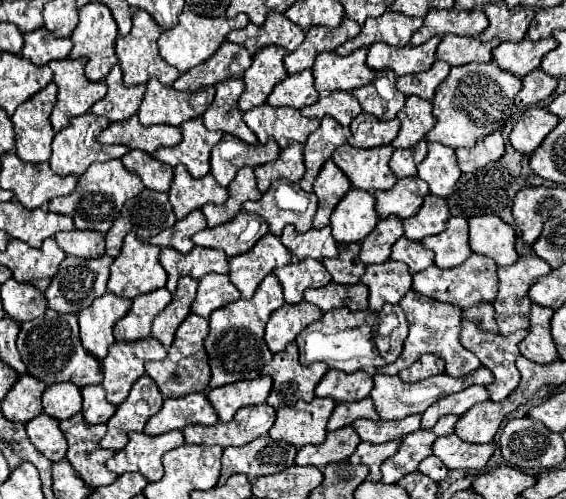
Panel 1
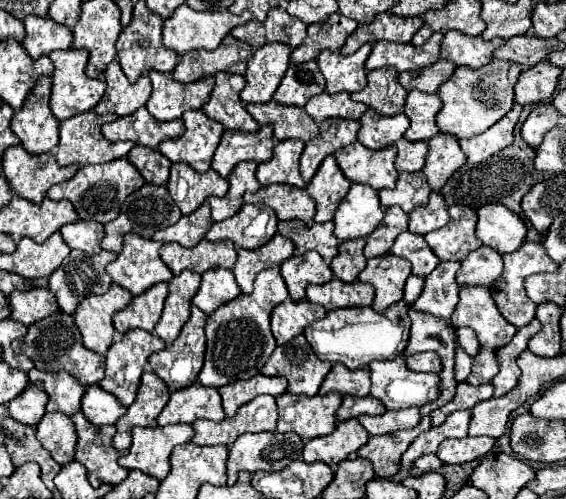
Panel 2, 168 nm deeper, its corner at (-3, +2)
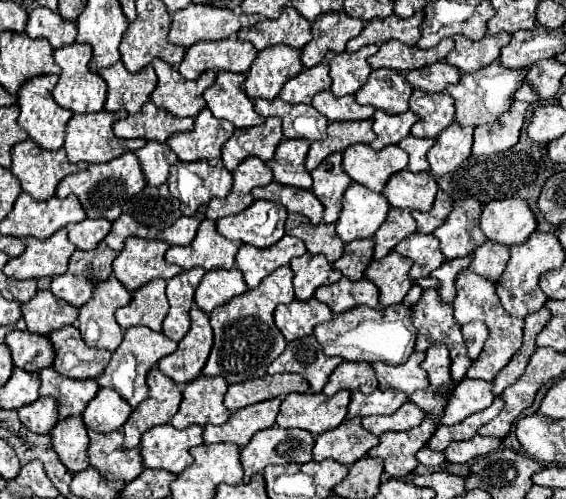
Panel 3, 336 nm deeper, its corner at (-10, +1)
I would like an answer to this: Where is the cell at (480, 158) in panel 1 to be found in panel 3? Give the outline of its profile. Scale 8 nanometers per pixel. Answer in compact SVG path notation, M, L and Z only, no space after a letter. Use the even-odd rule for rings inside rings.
M513 101L511 109L503 113L495 123L475 127L473 135L473 157L493 155L505 149L511 149L519 141L519 131L525 123L525 111L529 103Z

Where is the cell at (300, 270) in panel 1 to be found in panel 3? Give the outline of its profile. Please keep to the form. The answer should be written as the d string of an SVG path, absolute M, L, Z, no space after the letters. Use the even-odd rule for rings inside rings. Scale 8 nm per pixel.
M305 253L301 257L295 257L289 265L295 273L295 277L293 277L295 295L301 301L311 299L317 287L337 283L343 277L343 275L339 275L337 269L333 269L333 265L323 255Z

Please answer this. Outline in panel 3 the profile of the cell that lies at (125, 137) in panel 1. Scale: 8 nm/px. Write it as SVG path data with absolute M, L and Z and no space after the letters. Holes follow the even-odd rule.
M151 101L143 105L143 109L135 115L129 115L123 121L117 121L113 125L113 131L121 139L157 139L161 143L167 141L169 135L179 131L191 131L193 129L193 117L173 117L167 111L159 111Z

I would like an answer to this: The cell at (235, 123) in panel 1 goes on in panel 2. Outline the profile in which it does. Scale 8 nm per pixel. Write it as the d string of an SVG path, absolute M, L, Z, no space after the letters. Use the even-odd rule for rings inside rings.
M218 72L214 78L216 78L214 90L210 92L210 100L204 104L202 112L208 118L214 118L216 122L220 122L224 128L254 132L258 124L246 112L240 100L240 90L244 88L244 76Z

